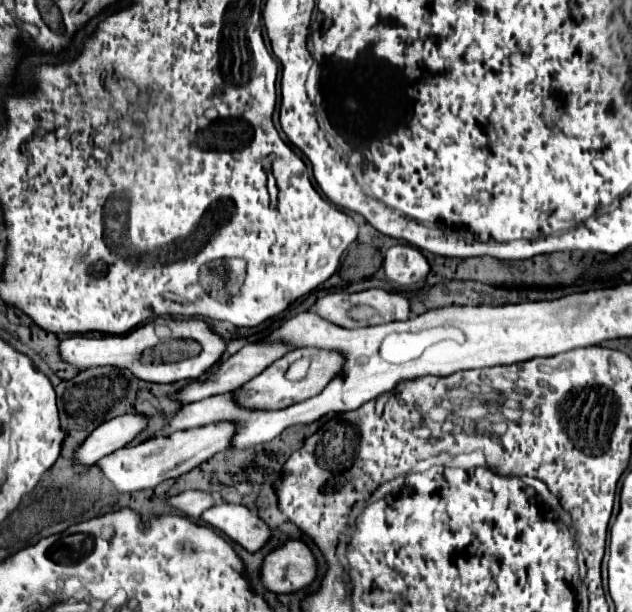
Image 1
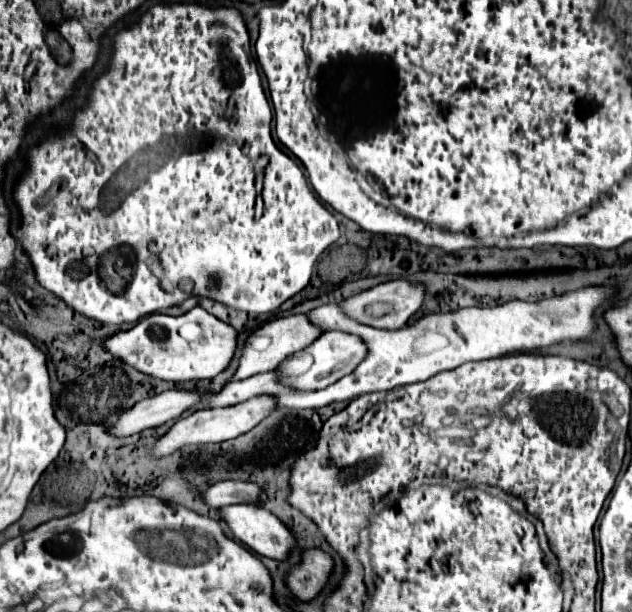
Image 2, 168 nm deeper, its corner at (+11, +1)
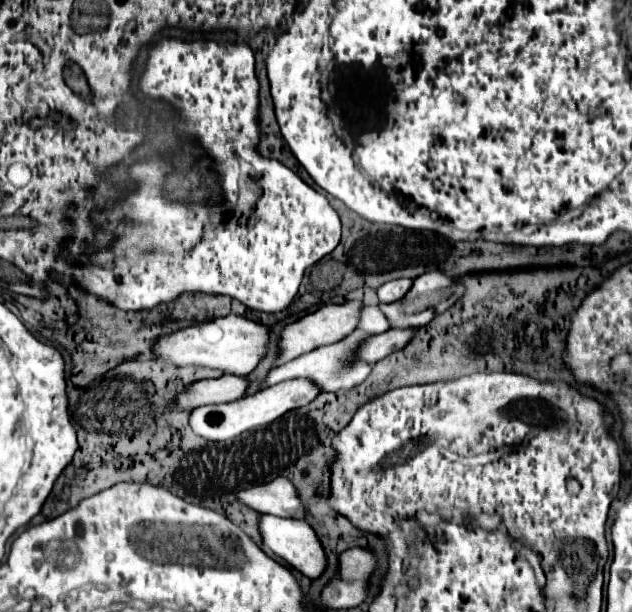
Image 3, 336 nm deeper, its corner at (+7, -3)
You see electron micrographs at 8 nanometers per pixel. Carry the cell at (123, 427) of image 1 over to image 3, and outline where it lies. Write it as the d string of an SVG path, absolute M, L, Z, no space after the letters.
M223 374L217 380L201 380L191 384L179 398L177 408L195 410L205 404L219 404L219 402L233 402L241 398L249 388L249 380L243 376Z

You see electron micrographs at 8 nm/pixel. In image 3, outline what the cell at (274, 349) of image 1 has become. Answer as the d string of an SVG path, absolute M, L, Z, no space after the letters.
M349 300L345 304L329 304L329 306L323 306L319 308L317 312L297 320L295 324L289 324L283 332L281 332L281 338L279 338L279 358L277 358L277 366L305 354L305 352L311 352L313 348L319 348L319 346L325 346L325 344L333 344L333 342L339 342L343 340L349 332L353 332L359 324L359 318L361 318L361 310L363 310L363 304L359 300Z

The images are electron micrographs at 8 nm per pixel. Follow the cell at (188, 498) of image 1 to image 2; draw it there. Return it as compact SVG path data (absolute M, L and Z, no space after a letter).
M217 482L209 486L205 492L201 492L201 500L205 500L205 504L209 504L211 508L223 508L241 502L253 504L259 500L259 496L259 486L251 482Z

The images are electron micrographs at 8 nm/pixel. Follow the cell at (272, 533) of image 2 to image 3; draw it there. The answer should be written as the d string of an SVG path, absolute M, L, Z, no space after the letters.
M263 514L259 522L259 530L265 546L269 546L277 556L281 556L289 566L293 566L307 578L317 580L325 572L327 568L325 550L321 548L321 540L317 540L317 534L305 520L291 520L291 518L277 518L271 514Z

